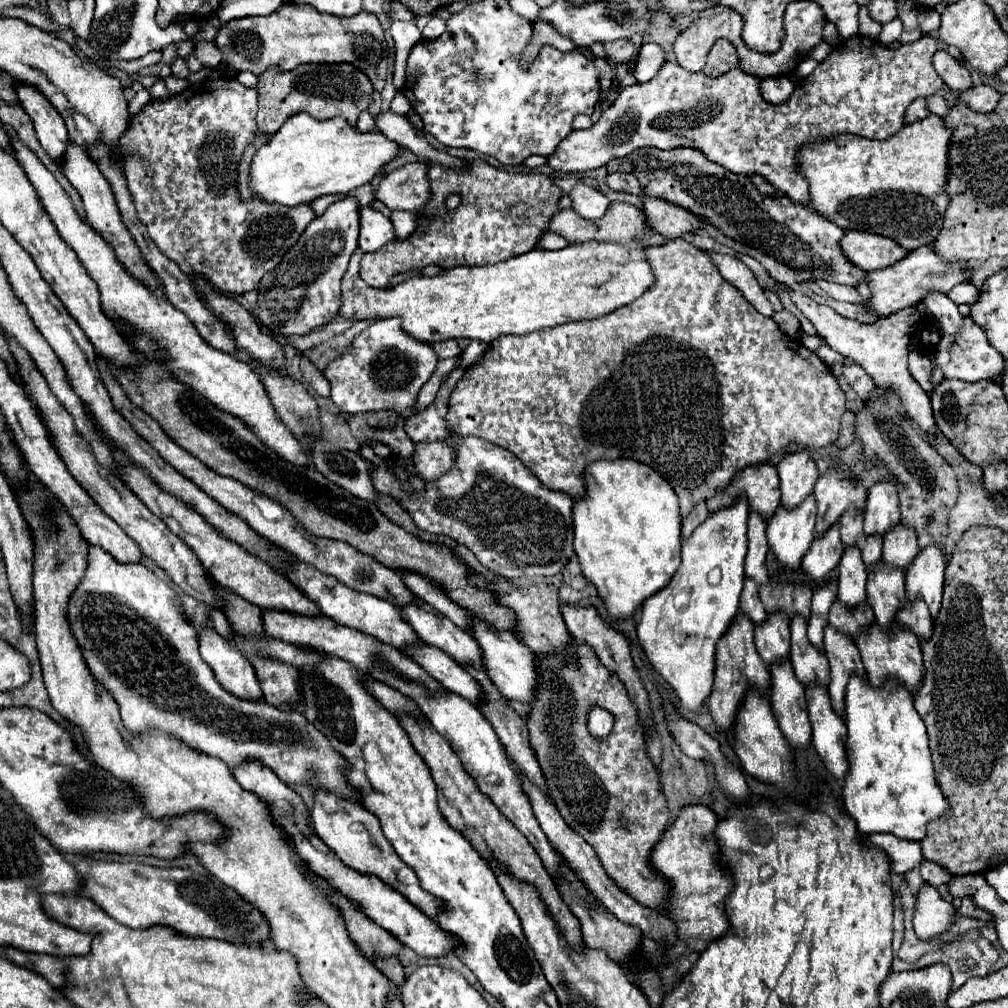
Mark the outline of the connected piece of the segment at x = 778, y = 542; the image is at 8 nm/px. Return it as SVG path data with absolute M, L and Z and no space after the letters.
M809 496L809 500L805 500L797 512L785 512L785 508L777 508L773 520L767 522L769 548L789 570L799 568L809 544L815 538L813 512L817 512L817 504L813 504L813 496Z

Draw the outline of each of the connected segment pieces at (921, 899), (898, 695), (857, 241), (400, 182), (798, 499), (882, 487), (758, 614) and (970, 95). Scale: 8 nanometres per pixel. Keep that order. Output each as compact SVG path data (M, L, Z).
M923 884L917 896L917 908L913 918L913 928L921 940L933 938L951 926L955 918L955 908L941 898L937 888Z
M853 674L845 692L845 726L847 726L847 762L849 770L843 778L843 802L849 814L855 818L861 834L889 832L905 840L923 840L927 836L927 824L949 812L949 804L941 794L933 778L933 762L927 744L927 732L921 716L913 708L909 690L899 680L885 680L881 686L873 686L867 676Z
M849 230L843 236L841 248L847 254L847 258L865 272L873 272L877 268L887 268L889 264L901 260L901 256L907 256L907 252L905 252L905 248L901 248L901 244L897 244L885 236L857 232L857 230Z
M407 164L389 174L383 174L375 198L389 210L417 212L429 200L427 164Z
M809 450L785 454L779 460L777 470L781 478L781 504L787 508L799 506L813 492L819 478L817 464Z
M893 480L875 482L869 488L865 504L865 534L885 534L899 520L897 486Z
M745 578L745 586L743 586L743 592L741 592L741 600L739 600L739 608L755 622L759 624L761 620L765 620L767 612L765 612L765 606L759 598L759 588L757 584L753 584L753 580Z
M981 84L981 86L975 86L965 92L955 92L955 100L967 102L977 112L991 112L997 106L997 102L1001 100L1001 94L993 86Z

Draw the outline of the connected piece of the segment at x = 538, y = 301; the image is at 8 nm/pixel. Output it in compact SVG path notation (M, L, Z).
M569 244L563 250L549 252L543 248L533 248L527 254L491 264L491 266L457 266L447 268L437 276L413 276L391 290L377 290L365 284L359 276L359 262L365 252L357 248L351 256L347 276L343 276L343 296L341 296L341 314L351 320L383 320L383 318L401 318L403 330L423 342L443 342L451 338L469 338L481 342L493 342L501 334L529 334L541 328L567 324L575 320L597 318L637 300L647 288L653 286L653 270L645 260L647 244Z

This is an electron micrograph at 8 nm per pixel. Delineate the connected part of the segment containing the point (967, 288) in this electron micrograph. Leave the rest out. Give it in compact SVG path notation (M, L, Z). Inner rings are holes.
M959 284L947 294L955 304L973 304L979 298L979 290L973 284Z

